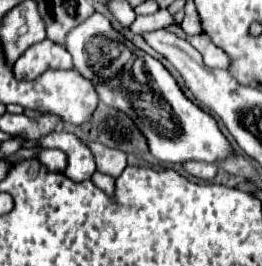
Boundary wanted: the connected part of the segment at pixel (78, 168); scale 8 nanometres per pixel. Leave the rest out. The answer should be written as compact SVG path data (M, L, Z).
M68 131L50 133L50 137L42 137L38 143L42 147L62 149L68 155L66 175L72 181L84 181L84 179L90 179L94 175L94 171L96 171L94 155L88 149L88 145L82 139L78 139L74 133L68 133Z

